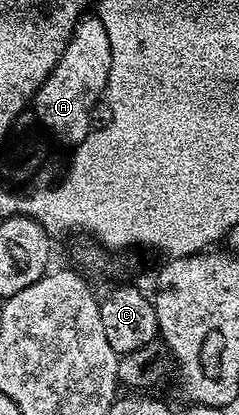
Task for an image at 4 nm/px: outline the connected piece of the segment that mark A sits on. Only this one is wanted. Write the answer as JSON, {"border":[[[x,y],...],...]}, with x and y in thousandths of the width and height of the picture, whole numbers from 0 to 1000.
{"border":[[[339,41],[301,60],[301,77],[268,125],[192,195],[151,219],[142,260],[151,287],[238,335],[272,345],[285,359],[310,359],[377,323],[389,304],[368,265],[431,231],[452,210],[469,130],[460,89],[435,67],[435,53],[410,41]]]}

